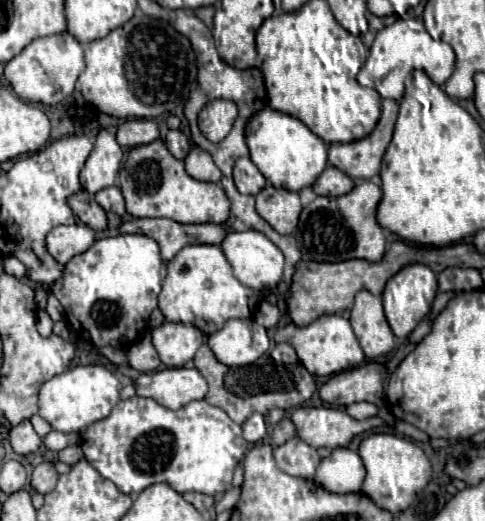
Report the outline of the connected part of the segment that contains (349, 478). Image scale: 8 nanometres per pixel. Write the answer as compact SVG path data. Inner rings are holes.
M336 449L320 461L314 481L330 493L358 493L364 477L366 469L360 455L350 449Z

